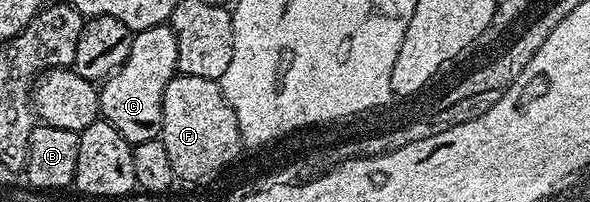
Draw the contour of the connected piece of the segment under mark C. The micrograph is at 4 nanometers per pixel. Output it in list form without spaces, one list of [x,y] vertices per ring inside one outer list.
[[[170,23],[134,33],[129,58],[99,88],[99,110],[131,145],[160,139],[165,86],[177,75],[177,40]]]

